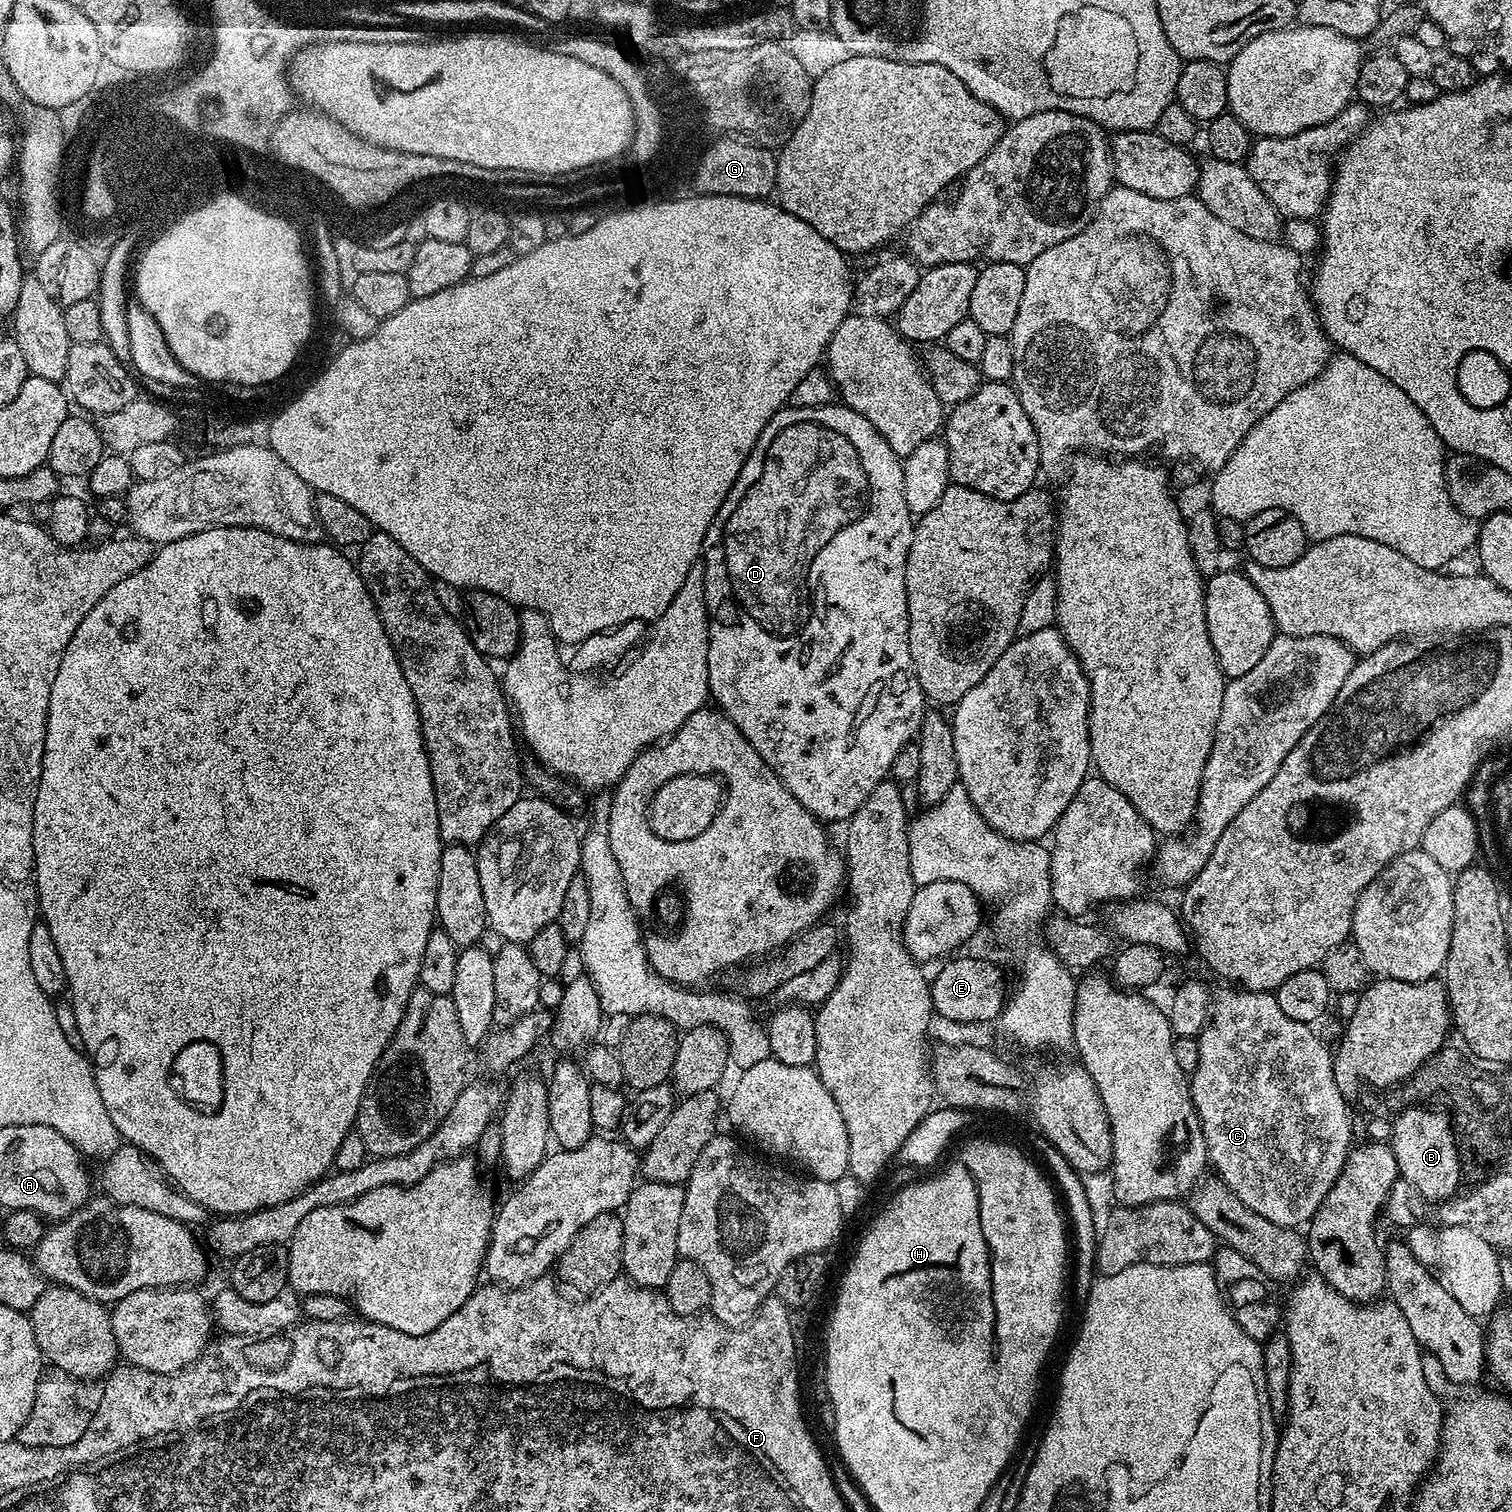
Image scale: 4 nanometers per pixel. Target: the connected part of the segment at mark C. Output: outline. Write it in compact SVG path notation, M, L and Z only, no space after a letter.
M1232 991L1236 992L1220 992L1217 996L1215 993L1210 1004L1210 1019L1198 1037L1198 1066L1190 1074L1192 1101L1200 1119L1202 1134L1206 1138L1208 1158L1211 1167L1216 1167L1215 1175L1228 1185L1231 1192L1238 1194L1238 1198L1242 1198L1242 1202L1250 1206L1254 1214L1262 1214L1262 1218L1266 1218L1266 1222L1274 1222L1274 1226L1299 1229L1307 1225L1318 1206L1322 1206L1330 1186L1334 1186L1338 1174L1348 1161L1348 1153L1354 1144L1352 1116L1348 1113L1349 1101L1342 1094L1342 1090L1338 1090L1338 1082L1334 1082L1333 1053L1312 1033L1313 1029L1309 1025L1294 1022L1294 1018L1286 1018L1286 1014L1278 1010L1278 1002L1273 993Z

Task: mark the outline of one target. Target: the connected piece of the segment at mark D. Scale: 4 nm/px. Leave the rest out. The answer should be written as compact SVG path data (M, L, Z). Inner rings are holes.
M833 402L821 408L785 406L774 414L774 418L770 418L766 430L762 430L754 450L750 450L750 458L746 458L730 494L726 494L726 502L722 502L722 506L718 510L714 522L708 528L708 533L704 539L702 563L704 566L704 585L706 586L706 606L708 607L708 691L711 699L717 700L715 703L718 705L719 711L728 716L730 722L734 722L734 726L738 726L738 730L742 730L742 734L754 746L754 750L758 750L758 754L764 763L770 765L774 774L778 774L778 778L786 786L786 790L790 790L790 794L794 794L794 798L798 798L798 802L802 802L802 806L806 806L806 810L810 810L810 814L814 814L816 819L821 822L829 822L828 820L847 822L851 820L852 815L858 810L858 806L862 806L862 802L866 802L866 798L870 798L870 790L874 790L874 786L878 786L882 781L889 779L894 758L898 758L898 750L902 750L902 746L913 743L917 739L920 723L924 720L926 697L916 677L914 662L910 658L910 638L908 637L906 562L910 554L913 527L914 517L911 510L906 506L904 465L901 457L896 456L894 450L890 450L890 442L886 442L886 438L882 438L882 434L878 434L878 430L874 430L874 426L870 426L870 422L866 422L866 418L862 418L862 414L858 414L843 403Z

